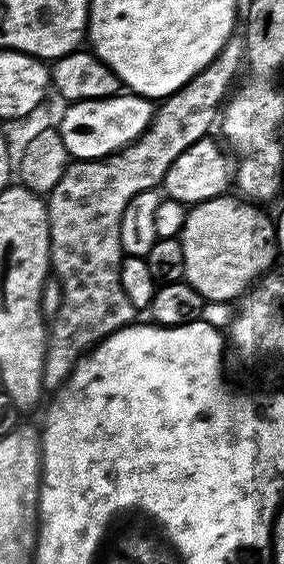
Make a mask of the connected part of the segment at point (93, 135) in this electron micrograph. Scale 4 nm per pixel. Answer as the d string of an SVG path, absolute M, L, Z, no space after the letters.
M116 94L94 100L77 100L66 105L67 109L63 112L63 125L59 124L57 129L63 137L68 153L75 155L76 152L80 161L98 161L108 154L115 154L126 149L128 145L139 140L147 132L151 127L156 105L139 94L123 95Z

